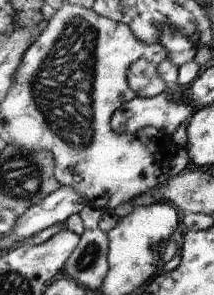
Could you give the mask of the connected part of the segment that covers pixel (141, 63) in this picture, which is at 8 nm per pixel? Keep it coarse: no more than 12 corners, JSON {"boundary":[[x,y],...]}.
{"boundary":[[134,61],[129,86],[141,98],[167,91],[157,65]]}

